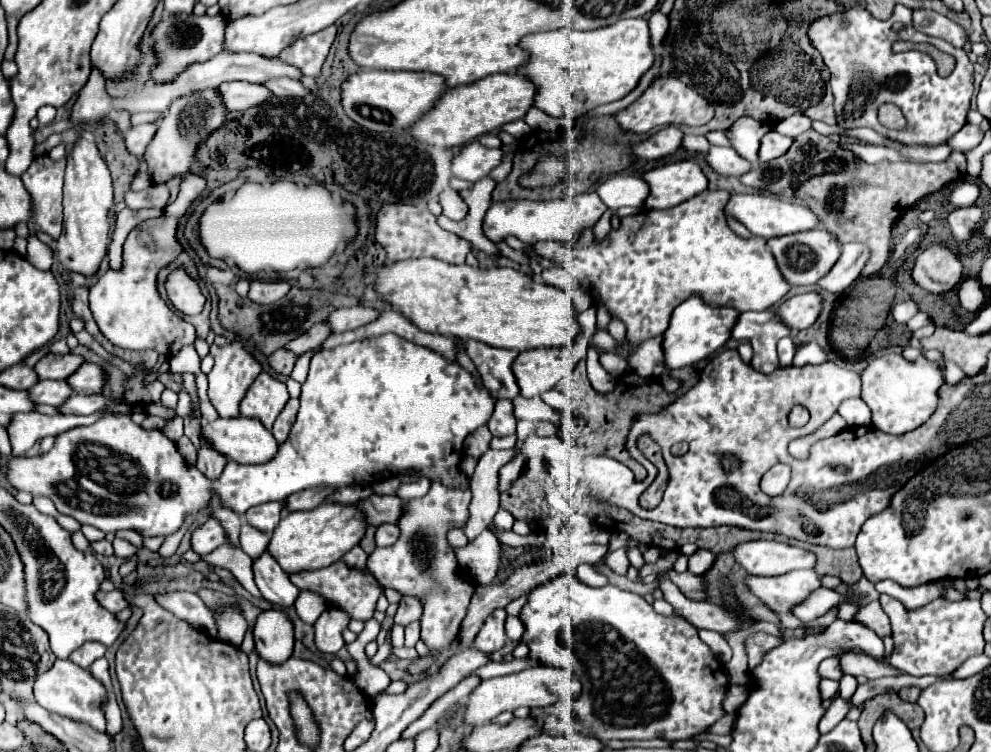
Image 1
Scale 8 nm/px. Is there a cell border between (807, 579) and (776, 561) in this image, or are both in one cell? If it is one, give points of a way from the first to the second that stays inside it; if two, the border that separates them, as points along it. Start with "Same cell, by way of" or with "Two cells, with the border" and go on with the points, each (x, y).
Two cells, with the border (747, 575), (770, 577), (779, 576), (782, 574), (786, 574), (786, 572), (791, 572), (799, 569), (814, 569)

